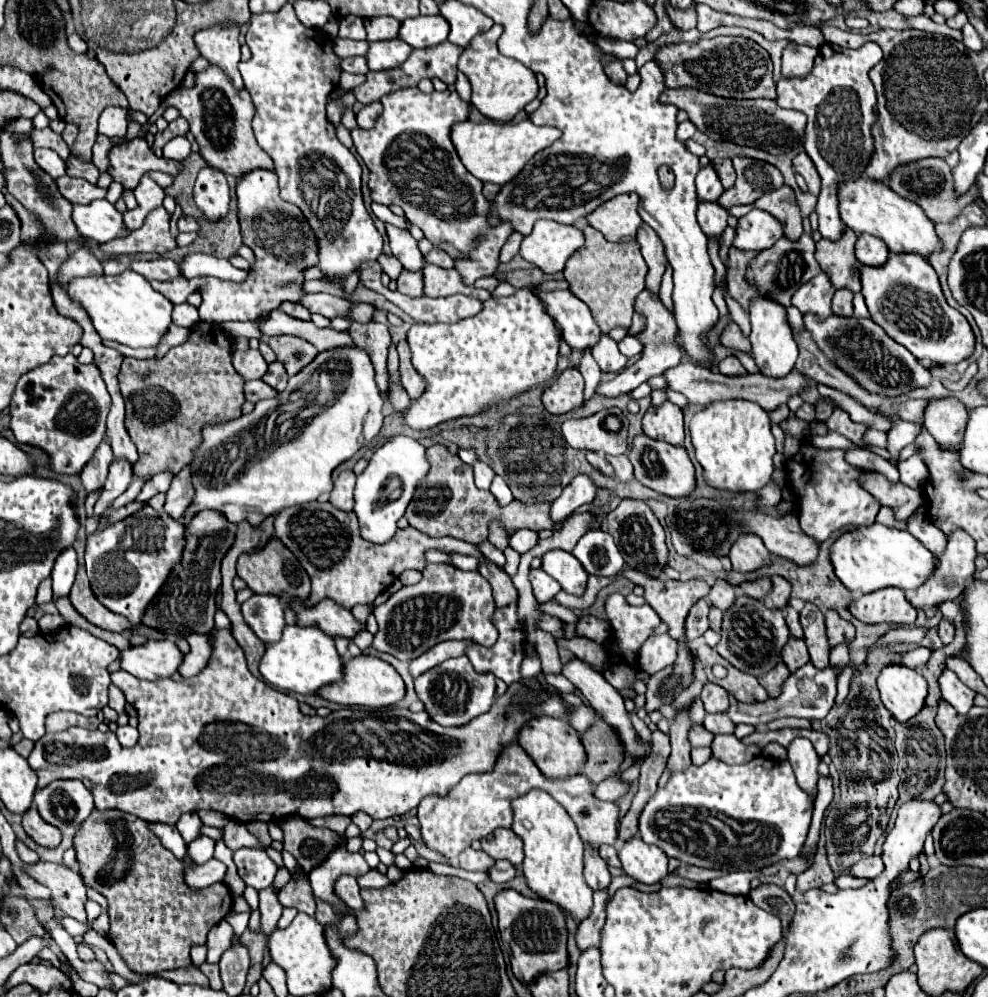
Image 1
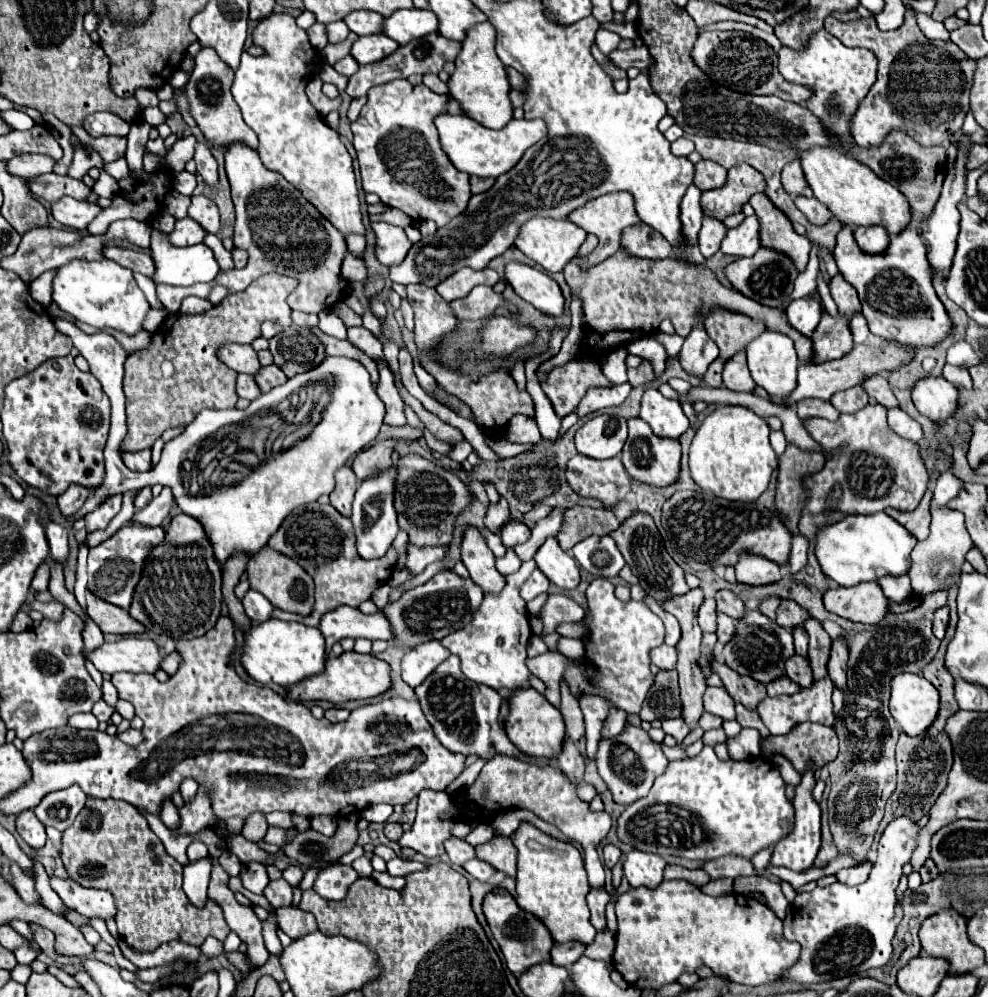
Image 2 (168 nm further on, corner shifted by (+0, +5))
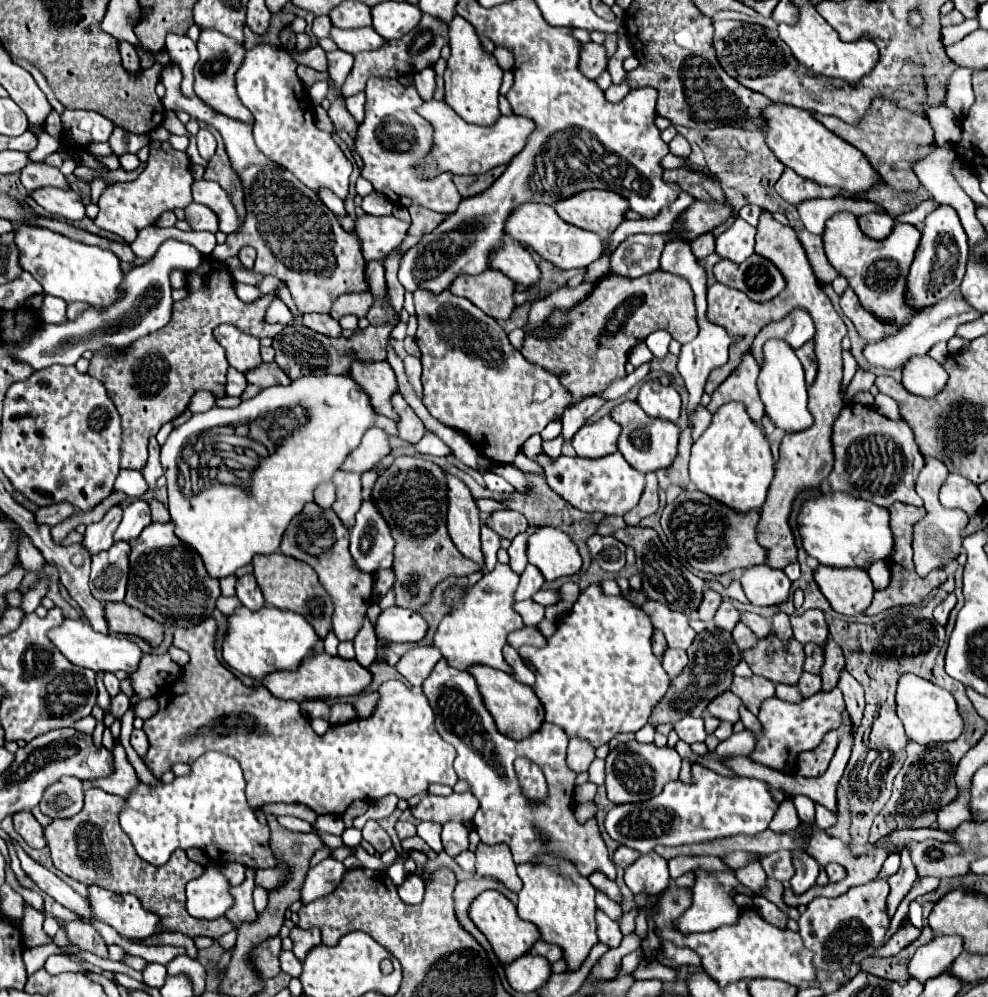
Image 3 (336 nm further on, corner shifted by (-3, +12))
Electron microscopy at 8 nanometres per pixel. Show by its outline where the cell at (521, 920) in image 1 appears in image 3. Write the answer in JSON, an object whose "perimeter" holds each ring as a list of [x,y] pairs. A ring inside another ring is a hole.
{"perimeter":[[[483,891],[469,907],[469,915],[475,921],[475,925],[487,935],[487,939],[493,945],[493,951],[497,953],[497,957],[501,959],[501,963],[511,963],[519,957],[523,957],[525,953],[531,951],[531,947],[541,939],[541,933],[537,929],[535,923],[523,921],[521,917],[517,917],[517,909],[515,905],[499,891]]]}

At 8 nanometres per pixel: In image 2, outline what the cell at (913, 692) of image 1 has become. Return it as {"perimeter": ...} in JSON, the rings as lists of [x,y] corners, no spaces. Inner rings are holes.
{"perimeter":[[[896,674],[892,678],[890,714],[908,736],[922,736],[940,710],[938,690],[920,674]]]}

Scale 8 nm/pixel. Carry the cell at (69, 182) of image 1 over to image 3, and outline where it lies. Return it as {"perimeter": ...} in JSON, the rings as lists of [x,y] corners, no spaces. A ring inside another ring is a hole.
{"perimeter":[[[29,163],[27,167],[23,167],[21,169],[21,183],[29,195],[41,187],[71,189],[67,177],[57,167],[51,167],[47,163]]]}

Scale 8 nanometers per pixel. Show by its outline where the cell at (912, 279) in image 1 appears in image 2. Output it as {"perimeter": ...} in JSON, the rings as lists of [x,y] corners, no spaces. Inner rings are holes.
{"perimeter":[[[842,226],[836,236],[834,260],[844,280],[848,280],[848,284],[856,288],[862,304],[862,314],[868,320],[868,328],[872,334],[884,340],[912,344],[916,348],[932,346],[950,334],[952,324],[948,312],[944,310],[932,288],[932,272],[928,268],[926,244],[912,226],[896,234],[890,240],[890,246],[880,256],[862,252],[852,236],[852,228]]]}

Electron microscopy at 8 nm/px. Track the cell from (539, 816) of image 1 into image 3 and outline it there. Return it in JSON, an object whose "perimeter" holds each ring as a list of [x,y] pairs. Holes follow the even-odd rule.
{"perimeter":[[[541,853],[537,861],[519,863],[517,871],[523,881],[517,903],[519,917],[535,923],[541,931],[541,939],[559,945],[565,953],[565,961],[571,965],[571,971],[577,969],[589,955],[591,947],[597,943],[595,887],[569,859],[555,857],[553,853]],[[561,871],[565,871],[565,875]]]}

